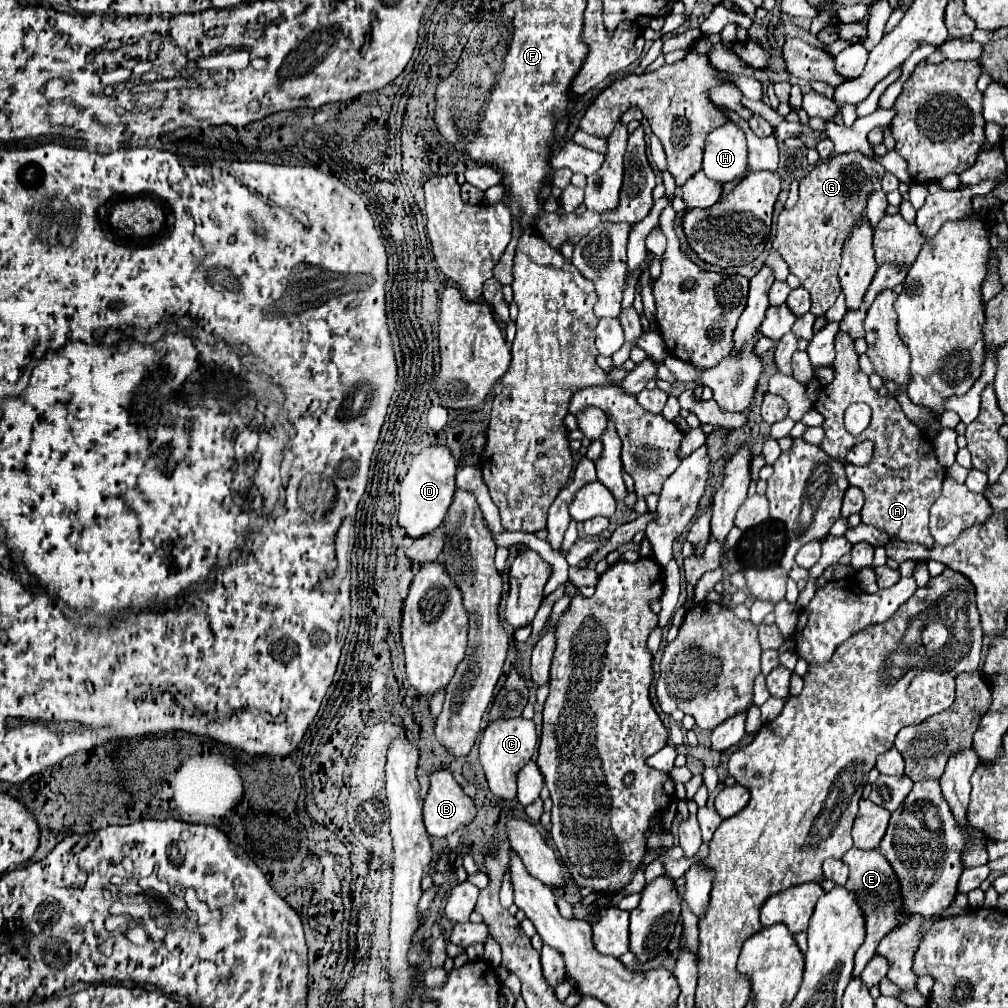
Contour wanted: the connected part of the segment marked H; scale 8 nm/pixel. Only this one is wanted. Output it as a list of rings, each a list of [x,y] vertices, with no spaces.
[[[726,122],[708,134],[702,170],[710,180],[720,184],[748,174],[746,138],[734,122]]]

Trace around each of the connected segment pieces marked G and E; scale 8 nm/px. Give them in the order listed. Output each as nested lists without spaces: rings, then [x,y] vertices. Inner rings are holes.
[[[862,152],[832,156],[828,162],[814,166],[800,180],[798,204],[792,210],[782,210],[778,216],[772,246],[782,254],[790,272],[798,276],[802,286],[810,292],[810,312],[814,316],[822,316],[840,294],[838,270],[842,262],[842,246],[864,218],[868,196],[882,188],[884,174],[886,170]]]
[[[852,846],[842,856],[842,862],[846,862],[850,866],[850,876],[848,876],[848,882],[844,888],[850,894],[854,894],[858,906],[864,912],[864,920],[866,920],[866,940],[860,946],[860,950],[856,952],[856,966],[854,966],[854,976],[856,976],[856,974],[862,974],[868,960],[876,954],[880,940],[898,924],[900,916],[904,914],[904,898],[900,894],[900,880],[898,880],[894,868],[878,850],[858,850]]]

